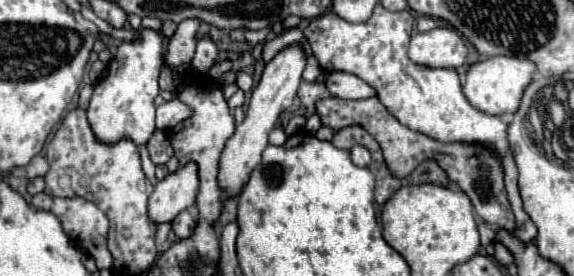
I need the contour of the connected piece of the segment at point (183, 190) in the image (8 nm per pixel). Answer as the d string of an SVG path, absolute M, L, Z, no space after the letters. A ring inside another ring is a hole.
M186 163L176 173L168 173L158 185L148 201L150 221L160 225L174 221L174 217L196 203L198 195L198 165Z

